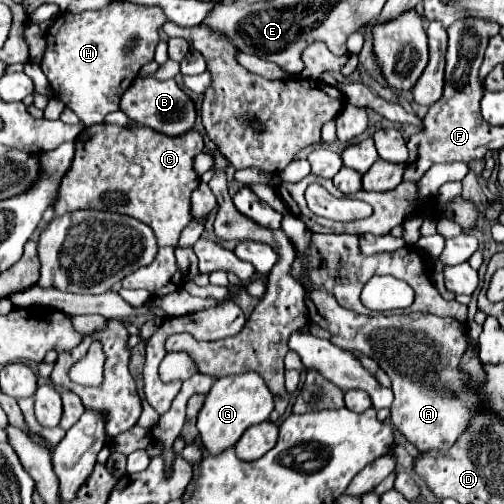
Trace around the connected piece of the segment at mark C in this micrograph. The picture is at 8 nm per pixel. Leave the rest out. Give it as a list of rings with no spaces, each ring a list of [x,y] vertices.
[[[101,123],[101,125],[85,127],[83,133],[79,133],[75,145],[77,145],[77,151],[73,157],[73,165],[61,181],[59,201],[55,205],[57,215],[77,211],[77,209],[117,211],[117,213],[123,213],[123,215],[129,215],[129,217],[135,217],[135,219],[147,223],[153,229],[153,233],[159,241],[159,247],[167,247],[167,245],[177,247],[181,231],[193,221],[205,225],[207,215],[195,219],[191,215],[191,203],[189,203],[193,189],[197,189],[197,185],[201,183],[199,175],[193,171],[193,159],[195,159],[195,155],[199,155],[205,149],[203,137],[195,129],[187,131],[181,137],[167,137],[167,135],[155,133],[153,129],[147,129],[139,123],[125,125],[125,127]]]

